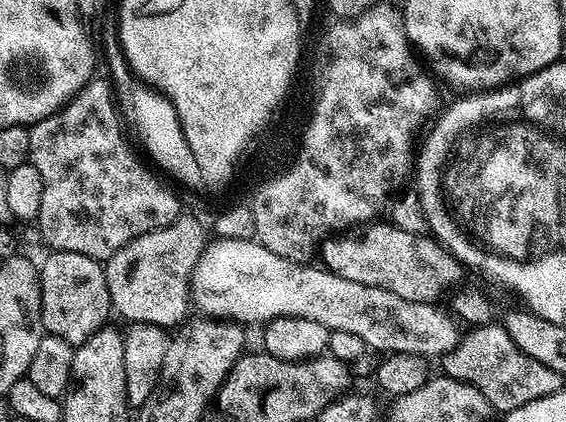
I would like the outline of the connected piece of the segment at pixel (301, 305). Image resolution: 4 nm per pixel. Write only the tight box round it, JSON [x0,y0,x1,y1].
[189,239,461,359]

